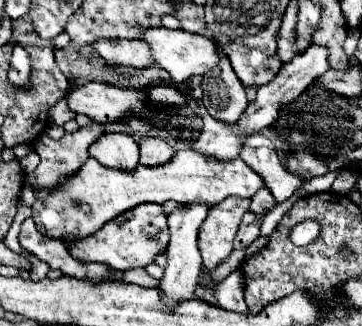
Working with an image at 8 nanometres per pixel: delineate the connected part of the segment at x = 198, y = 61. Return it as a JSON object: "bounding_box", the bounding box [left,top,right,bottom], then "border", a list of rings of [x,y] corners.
{"bounding_box":[138,26,218,84],"border":[[[154,26],[154,28],[148,28],[146,32],[142,32],[138,36],[138,40],[148,44],[154,60],[166,72],[170,72],[172,80],[178,82],[178,84],[188,80],[190,76],[200,76],[200,74],[208,72],[210,68],[214,68],[218,64],[216,44],[206,36],[198,36],[198,34],[192,34],[192,32],[186,32],[186,30],[168,30],[168,28],[162,28],[162,26]]]}

